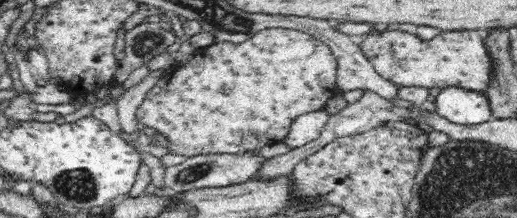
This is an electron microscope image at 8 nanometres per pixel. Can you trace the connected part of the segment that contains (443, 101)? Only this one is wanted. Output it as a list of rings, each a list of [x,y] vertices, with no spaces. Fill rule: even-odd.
[[[444,87],[435,97],[436,112],[456,124],[478,124],[491,120],[489,98],[483,92]]]

